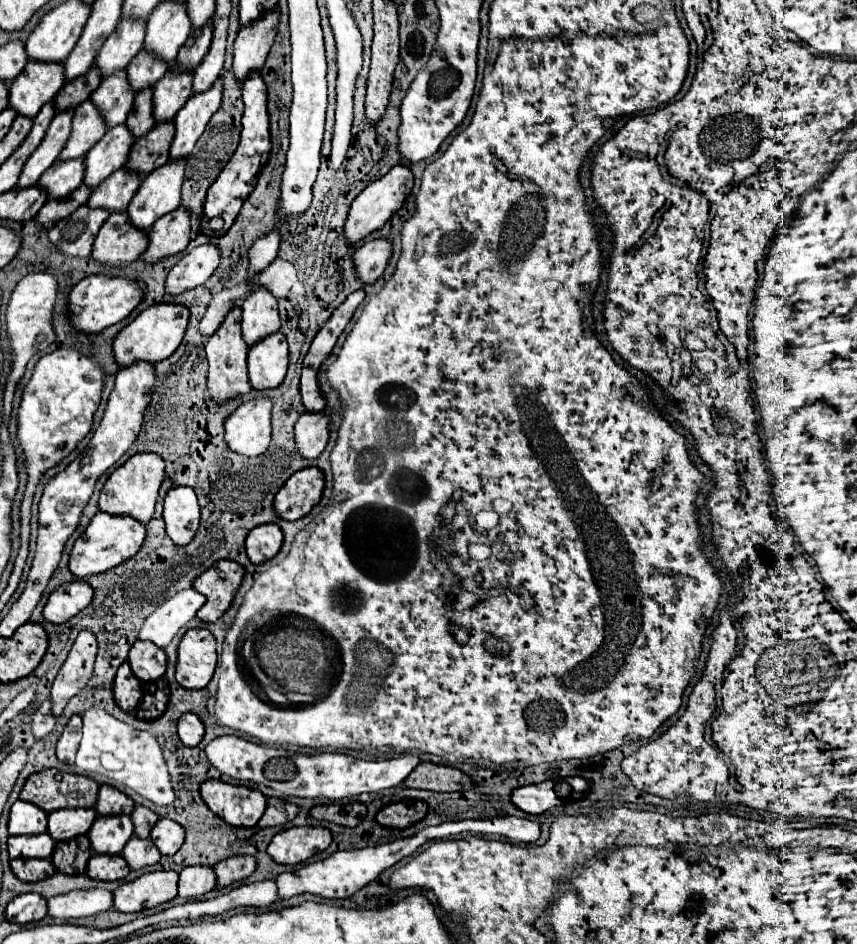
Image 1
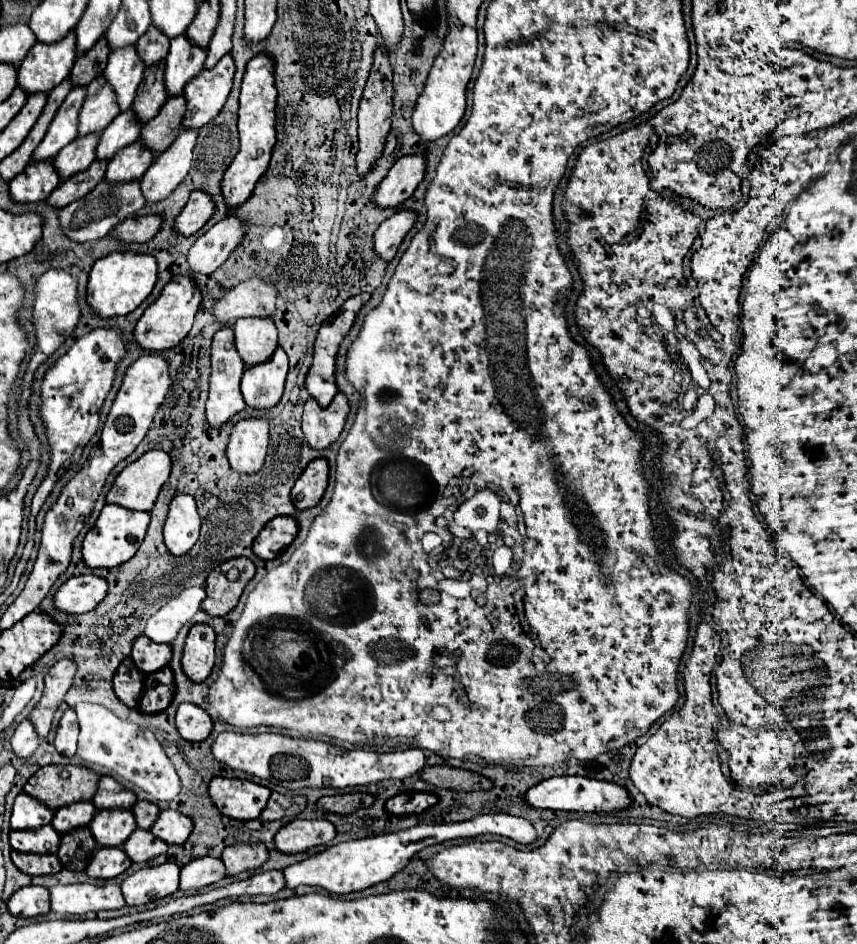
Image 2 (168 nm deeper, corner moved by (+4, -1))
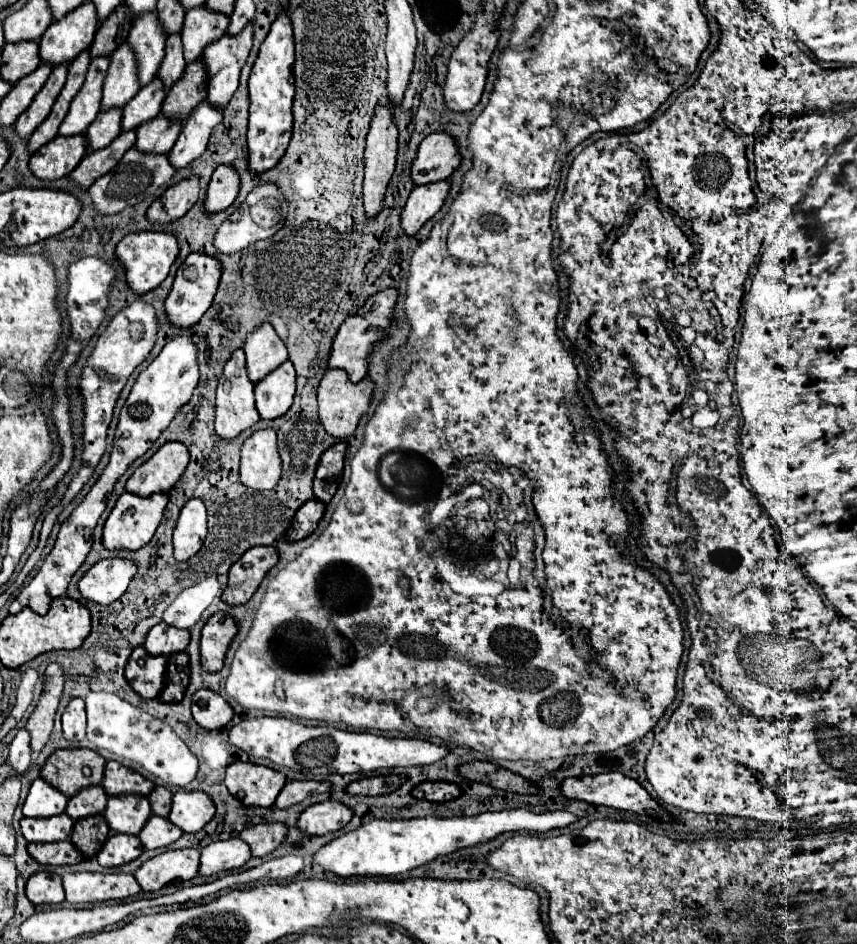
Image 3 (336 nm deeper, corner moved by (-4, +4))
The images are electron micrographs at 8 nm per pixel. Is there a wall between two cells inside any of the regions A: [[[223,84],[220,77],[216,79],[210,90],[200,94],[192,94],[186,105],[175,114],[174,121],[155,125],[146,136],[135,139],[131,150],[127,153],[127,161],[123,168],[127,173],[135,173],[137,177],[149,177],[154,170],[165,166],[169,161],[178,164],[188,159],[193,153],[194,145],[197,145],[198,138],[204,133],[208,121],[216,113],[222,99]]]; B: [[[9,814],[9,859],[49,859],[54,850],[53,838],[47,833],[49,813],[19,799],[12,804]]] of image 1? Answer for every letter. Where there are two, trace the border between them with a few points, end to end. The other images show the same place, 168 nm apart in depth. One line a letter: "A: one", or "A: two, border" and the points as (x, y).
A: two, border (173, 122), (174, 133), (168, 152), (169, 160)
B: two, border (46, 833), (27, 835), (9, 836)

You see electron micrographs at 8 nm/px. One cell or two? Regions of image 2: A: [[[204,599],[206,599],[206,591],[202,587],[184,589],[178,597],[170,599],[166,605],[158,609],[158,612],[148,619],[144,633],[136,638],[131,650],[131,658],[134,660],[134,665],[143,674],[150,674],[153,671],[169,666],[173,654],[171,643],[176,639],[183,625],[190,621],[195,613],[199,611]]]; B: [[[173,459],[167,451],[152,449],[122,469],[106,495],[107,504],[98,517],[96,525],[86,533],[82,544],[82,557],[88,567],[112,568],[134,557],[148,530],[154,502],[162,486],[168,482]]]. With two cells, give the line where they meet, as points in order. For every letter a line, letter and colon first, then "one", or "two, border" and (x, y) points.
A: two, border (142, 634), (156, 642), (167, 642), (170, 644)
B: two, border (107, 504), (114, 503), (131, 510), (147, 509), (149, 511)

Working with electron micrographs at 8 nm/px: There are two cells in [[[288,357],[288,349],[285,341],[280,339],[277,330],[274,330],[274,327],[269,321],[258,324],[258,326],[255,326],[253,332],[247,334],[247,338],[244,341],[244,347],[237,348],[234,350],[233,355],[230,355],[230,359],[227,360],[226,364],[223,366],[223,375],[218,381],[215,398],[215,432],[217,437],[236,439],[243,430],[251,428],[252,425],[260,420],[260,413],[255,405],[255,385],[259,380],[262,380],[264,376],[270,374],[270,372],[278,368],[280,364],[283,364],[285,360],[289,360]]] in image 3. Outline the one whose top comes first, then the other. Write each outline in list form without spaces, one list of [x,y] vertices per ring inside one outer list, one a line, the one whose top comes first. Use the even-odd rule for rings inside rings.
[[[269,321],[258,324],[253,332],[247,334],[243,350],[248,377],[254,385],[289,360],[285,341],[280,339]]]
[[[237,348],[223,366],[223,375],[219,378],[217,385],[215,398],[215,432],[217,437],[236,439],[243,430],[251,428],[260,420],[260,413],[255,405],[254,388],[254,383],[248,377],[245,352],[243,348]]]

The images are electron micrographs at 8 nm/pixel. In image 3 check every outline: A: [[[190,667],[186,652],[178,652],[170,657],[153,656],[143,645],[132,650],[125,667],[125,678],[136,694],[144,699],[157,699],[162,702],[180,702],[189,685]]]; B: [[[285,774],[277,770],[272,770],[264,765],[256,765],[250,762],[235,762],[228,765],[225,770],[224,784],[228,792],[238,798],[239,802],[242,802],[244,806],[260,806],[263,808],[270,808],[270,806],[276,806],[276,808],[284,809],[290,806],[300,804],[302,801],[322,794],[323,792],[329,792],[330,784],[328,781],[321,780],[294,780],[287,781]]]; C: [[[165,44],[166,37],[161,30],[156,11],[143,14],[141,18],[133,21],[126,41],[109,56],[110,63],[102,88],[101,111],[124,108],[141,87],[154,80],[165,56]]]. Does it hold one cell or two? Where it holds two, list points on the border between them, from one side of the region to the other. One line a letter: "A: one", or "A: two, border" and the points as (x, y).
A: two, border (167, 657), (164, 670), (164, 684), (157, 693), (157, 698)
B: two, border (287, 781), (275, 797), (273, 805)
C: two, border (126, 41), (133, 52), (137, 81), (141, 86)

